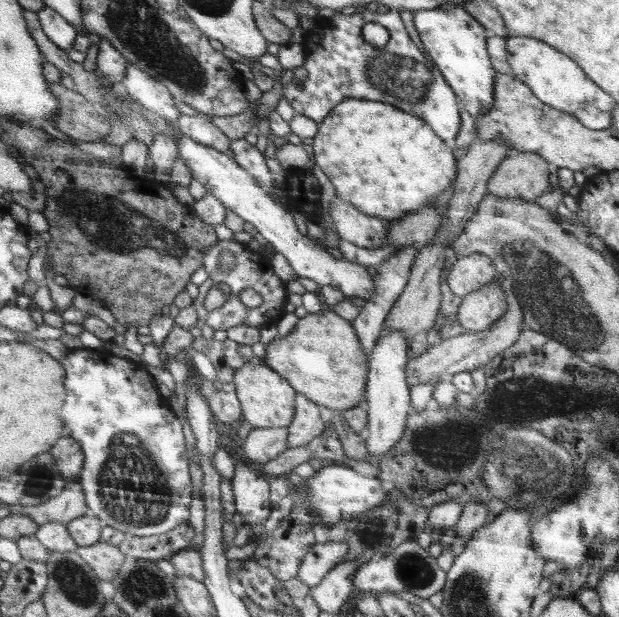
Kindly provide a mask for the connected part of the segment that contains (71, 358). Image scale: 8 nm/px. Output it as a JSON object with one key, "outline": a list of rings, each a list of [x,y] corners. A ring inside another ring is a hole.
{"outline":[[[83,347],[72,351],[61,362],[67,367],[68,377],[68,399],[62,415],[66,415],[71,435],[79,439],[85,449],[85,469],[80,482],[87,495],[90,513],[99,517],[103,527],[112,527],[132,537],[157,537],[189,522],[194,485],[187,455],[188,441],[178,413],[170,398],[162,397],[156,379],[142,362],[119,358],[105,347]]]}

